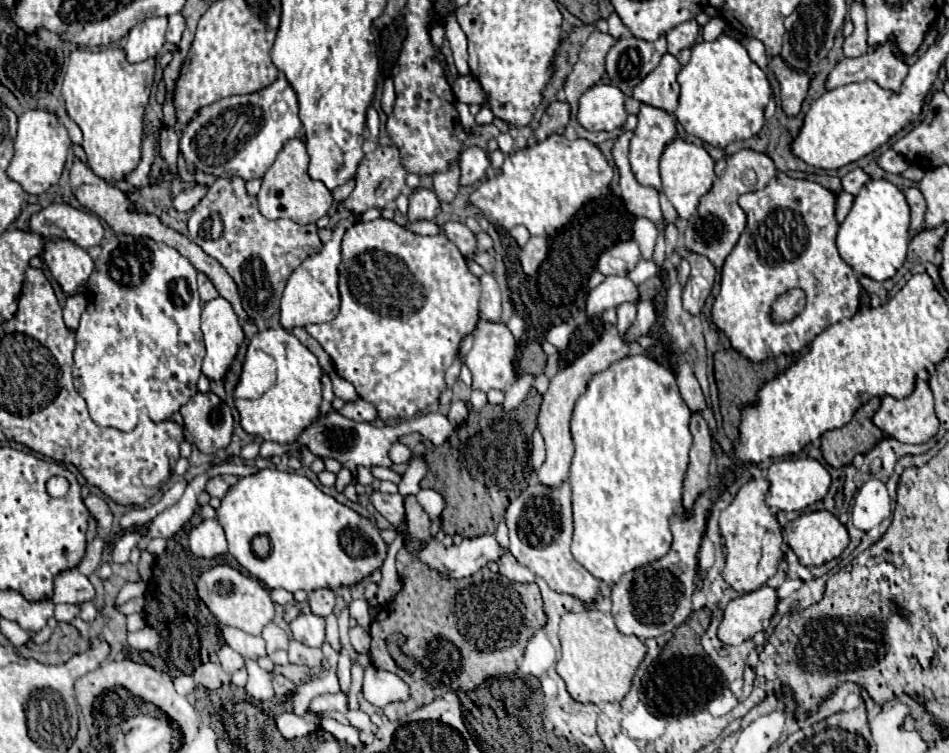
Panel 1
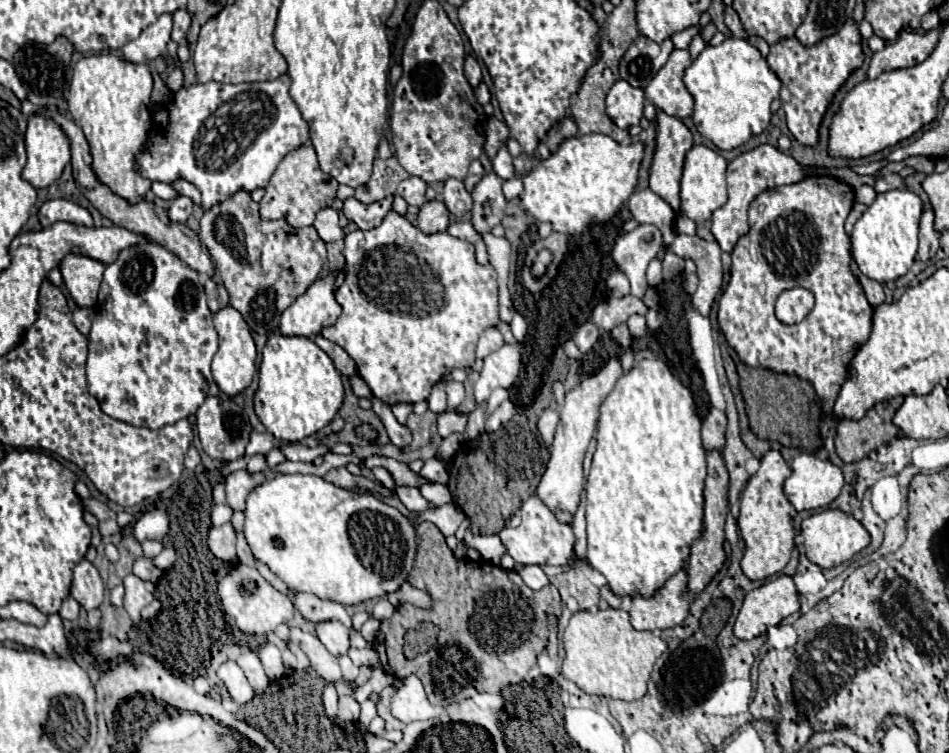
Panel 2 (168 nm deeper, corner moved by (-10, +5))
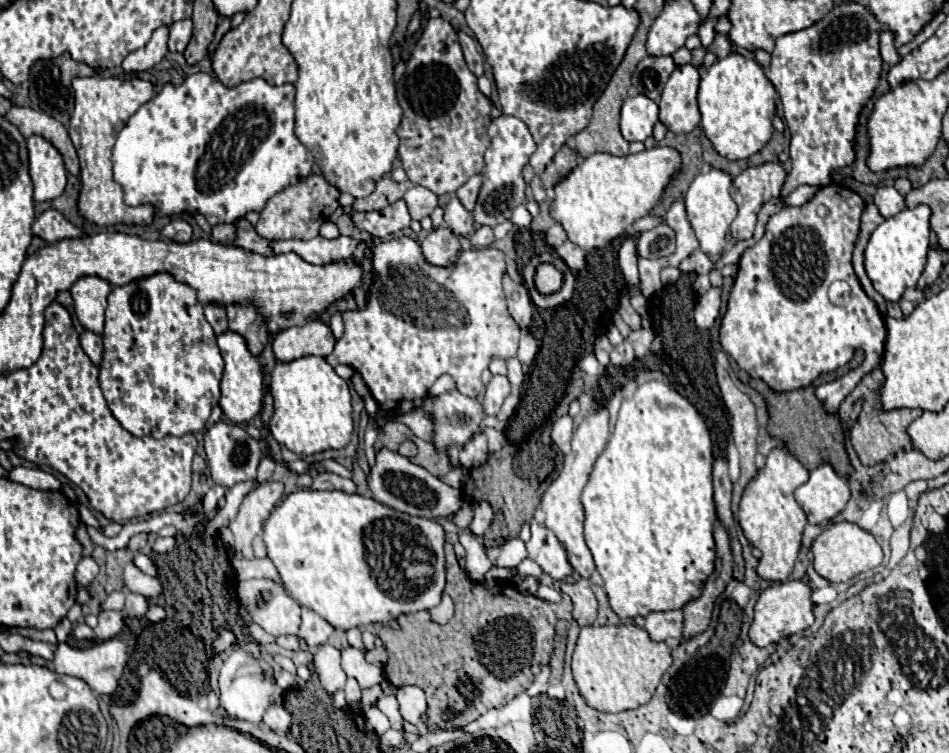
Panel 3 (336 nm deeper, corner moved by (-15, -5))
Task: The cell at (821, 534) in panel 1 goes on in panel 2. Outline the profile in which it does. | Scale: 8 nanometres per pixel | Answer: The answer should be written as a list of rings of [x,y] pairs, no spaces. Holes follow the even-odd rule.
[[[822,510],[822,512],[808,516],[806,520],[802,520],[800,534],[804,538],[804,548],[806,548],[808,560],[818,564],[820,568],[838,566],[838,564],[850,560],[856,552],[860,552],[862,548],[866,548],[870,544],[870,534],[866,532],[866,528],[854,516],[848,516],[842,510]]]

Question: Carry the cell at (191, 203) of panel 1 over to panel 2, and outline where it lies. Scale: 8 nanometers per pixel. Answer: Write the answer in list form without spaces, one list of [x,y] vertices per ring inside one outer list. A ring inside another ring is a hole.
[[[178,196],[172,202],[172,206],[168,210],[168,216],[170,216],[172,222],[186,222],[190,212],[192,212],[192,200],[188,196]]]

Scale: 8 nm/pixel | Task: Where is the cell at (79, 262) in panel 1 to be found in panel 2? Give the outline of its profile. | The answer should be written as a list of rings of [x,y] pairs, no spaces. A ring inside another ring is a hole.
[[[68,254],[60,262],[60,272],[76,304],[82,308],[92,308],[98,298],[104,264],[82,254]]]

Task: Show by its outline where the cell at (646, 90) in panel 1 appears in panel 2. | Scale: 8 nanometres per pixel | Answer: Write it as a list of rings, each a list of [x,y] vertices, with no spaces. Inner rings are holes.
[[[674,50],[668,62],[660,68],[660,72],[652,78],[652,82],[644,88],[646,98],[668,116],[686,118],[692,114],[694,98],[686,90],[682,76],[684,70],[692,64],[688,50]]]

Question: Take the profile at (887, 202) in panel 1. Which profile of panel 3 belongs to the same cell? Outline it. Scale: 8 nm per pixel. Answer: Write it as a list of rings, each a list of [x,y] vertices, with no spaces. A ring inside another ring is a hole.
[[[927,206],[907,208],[901,214],[887,218],[883,224],[879,224],[869,238],[865,250],[865,270],[875,290],[889,302],[899,302],[907,288],[917,286],[917,280],[927,262],[929,234],[931,234],[929,216],[931,216],[931,208]]]

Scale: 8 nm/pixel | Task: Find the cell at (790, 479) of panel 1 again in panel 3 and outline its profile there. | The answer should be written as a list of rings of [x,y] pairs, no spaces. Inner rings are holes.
[[[823,464],[811,472],[809,482],[795,490],[795,500],[807,514],[809,524],[821,524],[835,518],[849,502],[849,484],[837,476],[831,464]]]

